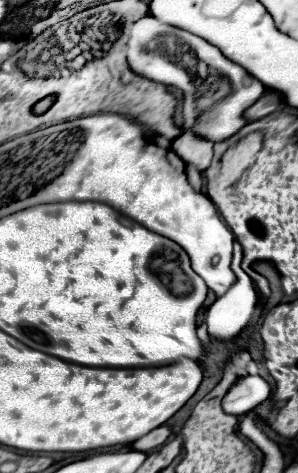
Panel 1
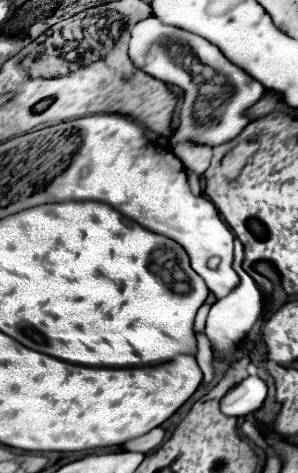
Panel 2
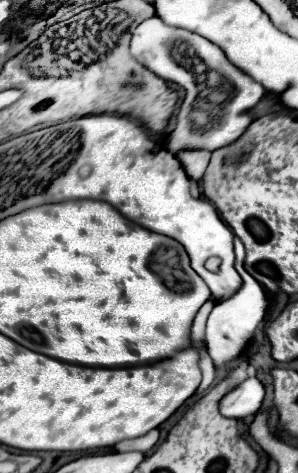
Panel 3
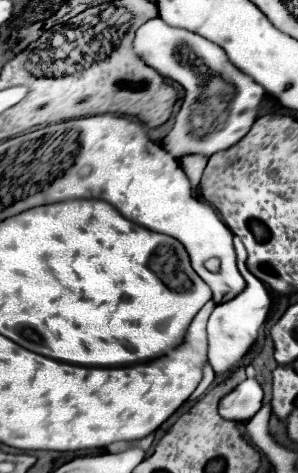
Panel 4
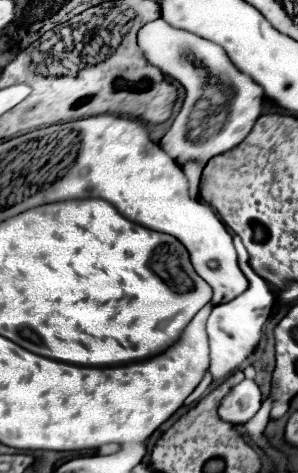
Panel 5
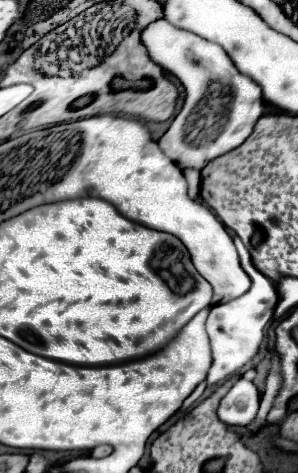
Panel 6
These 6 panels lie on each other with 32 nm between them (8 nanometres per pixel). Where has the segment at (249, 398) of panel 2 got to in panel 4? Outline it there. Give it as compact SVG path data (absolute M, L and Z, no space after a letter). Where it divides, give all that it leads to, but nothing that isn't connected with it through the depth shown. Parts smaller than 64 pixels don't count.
M246 378L220 400L220 416L226 420L250 420L262 408L264 390L256 378Z

